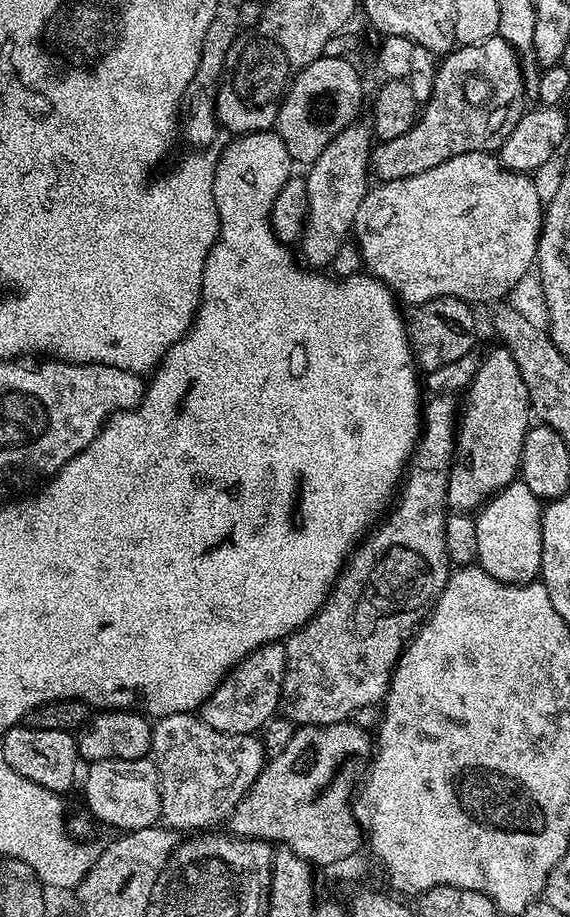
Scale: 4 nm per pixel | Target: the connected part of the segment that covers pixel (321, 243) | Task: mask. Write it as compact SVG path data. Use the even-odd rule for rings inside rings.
M353 122L343 128L306 172L308 222L298 241L298 248L304 251L303 263L316 270L327 269L349 239L356 223L358 206L362 206L370 190L368 176L374 133L367 123L360 123Z

